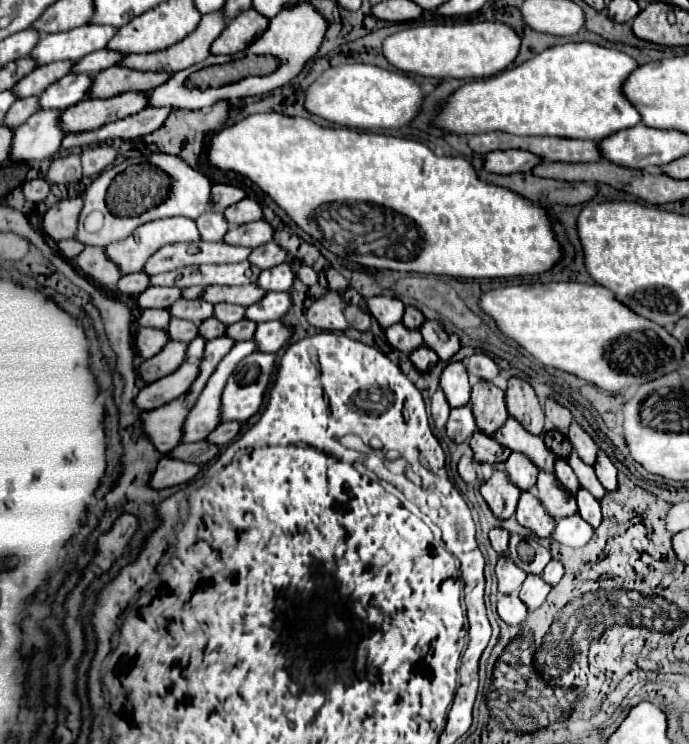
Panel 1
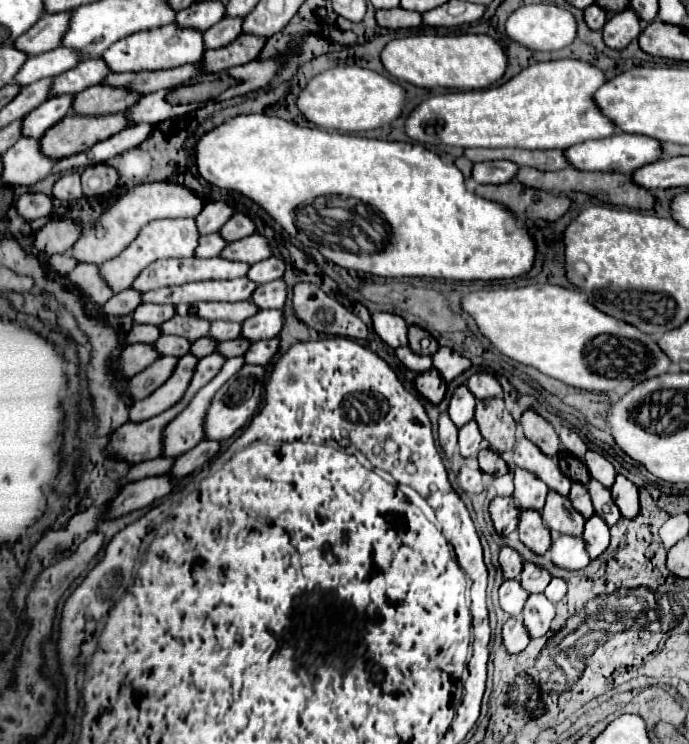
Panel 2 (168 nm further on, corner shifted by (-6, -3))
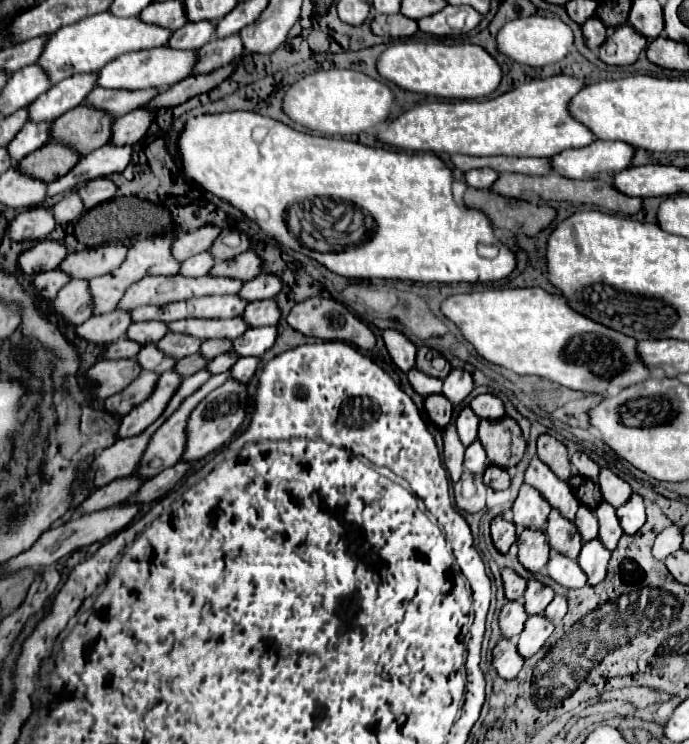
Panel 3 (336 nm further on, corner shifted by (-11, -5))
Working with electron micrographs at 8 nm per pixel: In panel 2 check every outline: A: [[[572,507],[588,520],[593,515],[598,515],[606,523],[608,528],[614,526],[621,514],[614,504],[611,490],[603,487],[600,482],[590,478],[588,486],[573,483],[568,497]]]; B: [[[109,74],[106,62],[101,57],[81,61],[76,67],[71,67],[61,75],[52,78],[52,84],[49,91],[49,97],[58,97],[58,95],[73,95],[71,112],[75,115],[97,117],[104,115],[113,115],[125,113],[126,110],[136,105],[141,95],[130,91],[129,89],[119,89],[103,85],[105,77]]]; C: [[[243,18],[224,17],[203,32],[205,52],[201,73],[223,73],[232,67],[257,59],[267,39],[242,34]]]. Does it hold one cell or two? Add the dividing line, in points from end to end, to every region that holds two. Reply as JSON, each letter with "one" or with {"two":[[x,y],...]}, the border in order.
{"A":{"two":[[587,486],[586,489],[595,514]]},"B":{"two":[[101,84],[92,84],[73,95]]},"C":{"two":[[241,34],[224,46],[205,50]]}}

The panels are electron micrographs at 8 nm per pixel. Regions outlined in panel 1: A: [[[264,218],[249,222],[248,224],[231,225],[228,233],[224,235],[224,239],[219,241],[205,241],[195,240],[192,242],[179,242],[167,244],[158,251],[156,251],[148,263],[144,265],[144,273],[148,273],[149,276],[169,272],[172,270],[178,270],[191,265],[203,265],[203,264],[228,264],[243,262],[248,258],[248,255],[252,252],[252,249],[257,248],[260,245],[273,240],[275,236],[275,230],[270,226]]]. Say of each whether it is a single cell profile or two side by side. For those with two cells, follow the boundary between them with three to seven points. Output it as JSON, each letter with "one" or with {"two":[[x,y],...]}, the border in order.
{"A":{"two":[[222,239],[233,244],[246,245],[251,249]]}}

